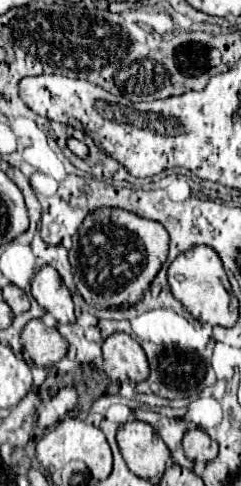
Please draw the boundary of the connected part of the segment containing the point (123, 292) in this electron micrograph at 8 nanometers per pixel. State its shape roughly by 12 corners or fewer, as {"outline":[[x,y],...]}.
{"outline":[[123,209],[93,211],[69,251],[97,309],[143,299],[169,233]]}

